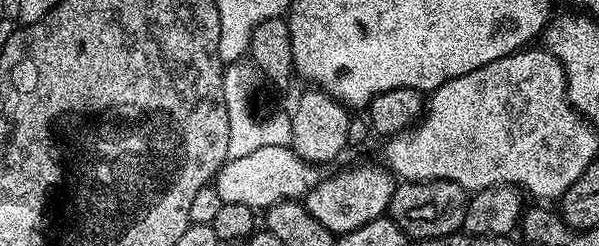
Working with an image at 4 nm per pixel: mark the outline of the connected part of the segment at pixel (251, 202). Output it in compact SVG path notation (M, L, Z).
M267 145L265 148L255 149L254 153L249 153L246 157L229 159L216 174L214 186L218 197L222 197L224 203L267 209L287 199L303 200L304 196L320 184L320 171L317 164L307 163L305 159L298 157L298 153L294 153L291 146Z

